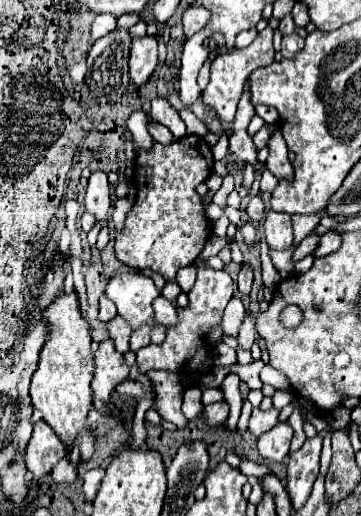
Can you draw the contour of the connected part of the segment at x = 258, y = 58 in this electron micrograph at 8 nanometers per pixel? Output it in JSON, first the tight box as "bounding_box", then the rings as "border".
{"bounding_box":[201,28,275,122],"border":[[[265,28],[263,32],[259,32],[257,38],[247,48],[233,48],[233,50],[227,50],[227,52],[219,54],[215,58],[215,62],[211,64],[211,80],[209,80],[207,88],[205,88],[205,92],[201,94],[203,102],[207,106],[211,106],[219,114],[221,120],[233,122],[237,102],[239,102],[239,98],[243,94],[247,76],[257,68],[269,66],[273,62],[273,54],[275,54],[275,50],[273,50],[273,28]]]}

